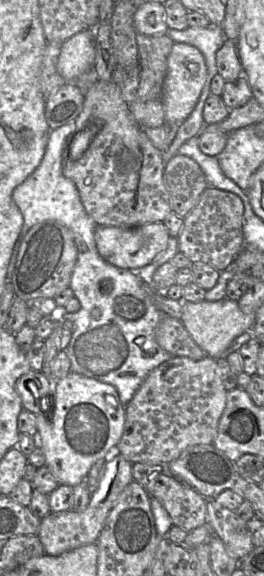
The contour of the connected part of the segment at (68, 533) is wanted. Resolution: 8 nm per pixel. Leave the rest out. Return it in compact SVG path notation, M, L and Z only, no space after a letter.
M114 451L111 460L106 464L104 475L98 487L93 489L91 500L86 510L82 512L64 511L50 513L41 519L40 530L37 536L43 545L46 555L59 556L65 552L97 542L117 499L124 488L134 480L133 464L118 452Z

